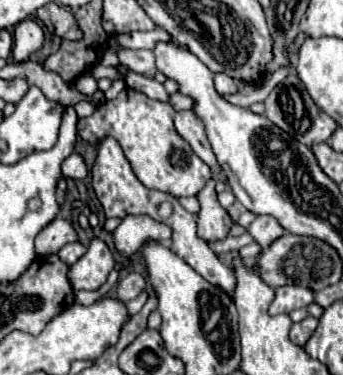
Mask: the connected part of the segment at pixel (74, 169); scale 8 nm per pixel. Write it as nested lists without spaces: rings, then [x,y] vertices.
[[[71,154],[65,162],[63,162],[63,176],[65,178],[73,178],[73,180],[83,180],[87,176],[87,166],[83,156],[79,154]]]

